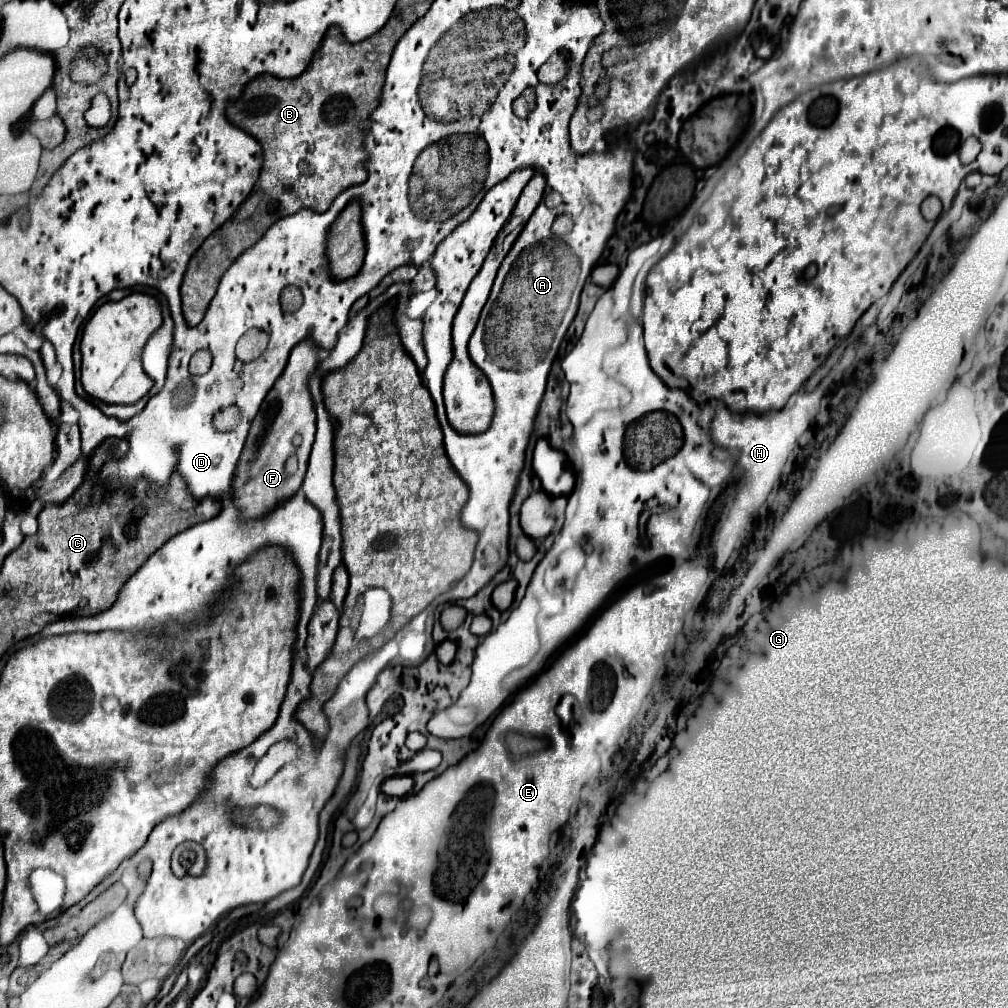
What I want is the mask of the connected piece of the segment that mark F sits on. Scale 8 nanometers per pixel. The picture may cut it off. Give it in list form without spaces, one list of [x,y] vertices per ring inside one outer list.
[[[303,339],[293,347],[283,375],[267,393],[251,425],[233,481],[237,505],[245,519],[267,515],[271,507],[289,499],[303,483],[309,449],[315,437],[315,407],[309,393],[309,379],[319,365],[319,351],[321,349],[311,339]]]

